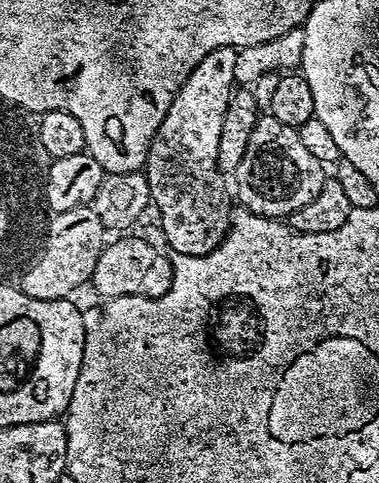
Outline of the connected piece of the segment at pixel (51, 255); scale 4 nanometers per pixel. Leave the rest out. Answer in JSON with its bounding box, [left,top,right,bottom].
[18,205,105,300]

